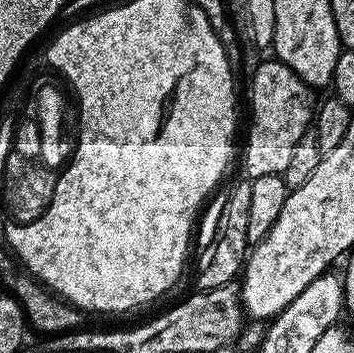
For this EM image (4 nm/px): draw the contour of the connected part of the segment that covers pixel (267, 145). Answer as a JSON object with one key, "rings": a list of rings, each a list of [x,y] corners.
{"rings":[[[270,57],[267,63],[262,63],[254,71],[250,79],[250,136],[246,139],[246,171],[250,179],[282,175],[288,169],[288,161],[299,143],[300,137],[311,130],[316,114],[315,92],[288,65],[284,65],[276,57]]]}

